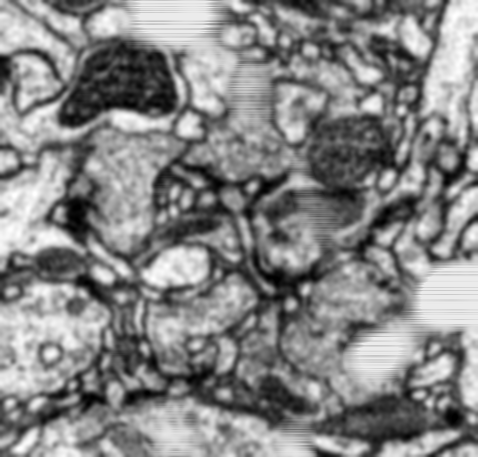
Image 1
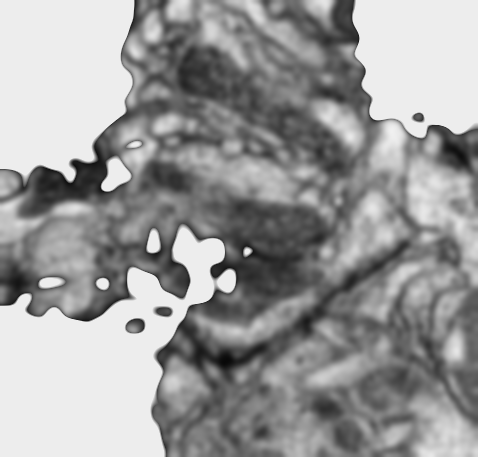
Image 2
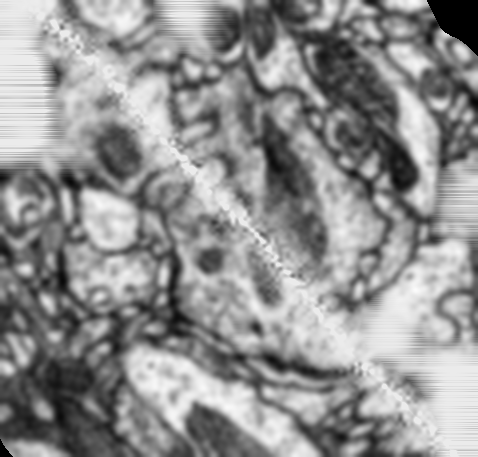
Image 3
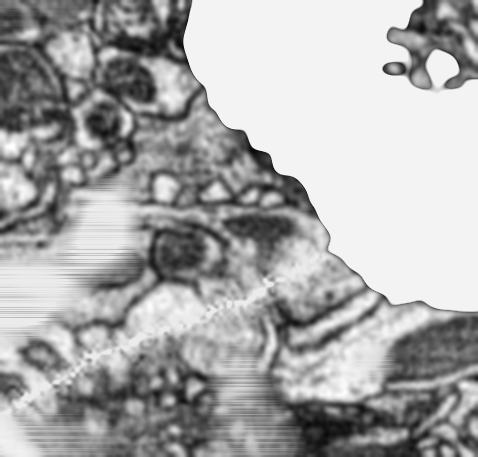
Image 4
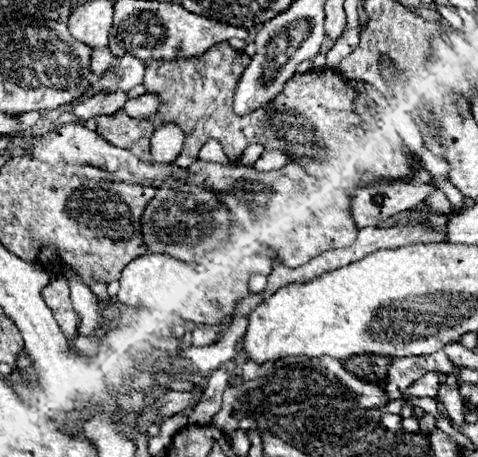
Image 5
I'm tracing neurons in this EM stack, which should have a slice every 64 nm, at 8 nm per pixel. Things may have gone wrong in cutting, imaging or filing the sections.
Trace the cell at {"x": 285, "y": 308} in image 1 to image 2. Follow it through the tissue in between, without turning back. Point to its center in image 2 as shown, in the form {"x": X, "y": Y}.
{"x": 240, "y": 374}

